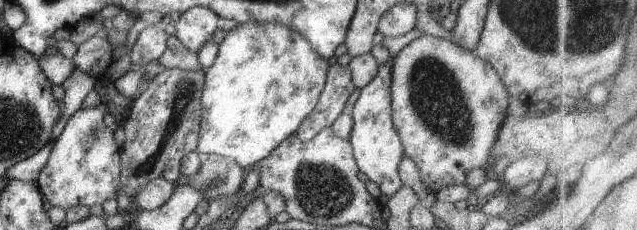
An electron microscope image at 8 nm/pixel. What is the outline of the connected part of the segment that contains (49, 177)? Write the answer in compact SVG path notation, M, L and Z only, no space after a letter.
M101 102L97 107L76 110L66 122L61 134L54 140L53 148L46 162L40 170L37 186L42 192L45 202L52 206L60 206L65 211L74 206L90 208L94 204L103 204L105 200L117 198L117 189L120 188L120 148L113 137L113 131L103 123L108 107Z

